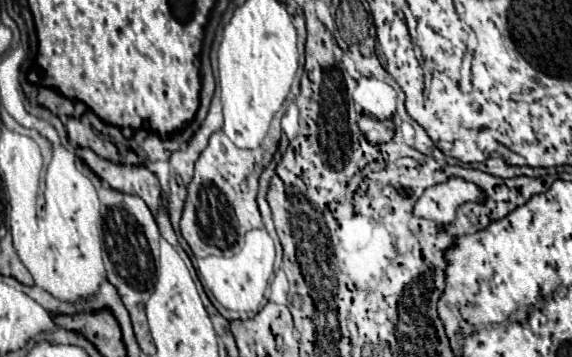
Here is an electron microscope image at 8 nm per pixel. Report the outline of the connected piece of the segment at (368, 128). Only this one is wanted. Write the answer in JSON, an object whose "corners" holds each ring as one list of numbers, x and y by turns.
{"corners":[[362,115,360,121,358,121,358,127,362,131,362,135,368,139,368,143,372,145,378,145,378,143,386,143,394,137,394,123,392,119,386,119,386,121,378,121,378,119,372,119,370,115]]}

